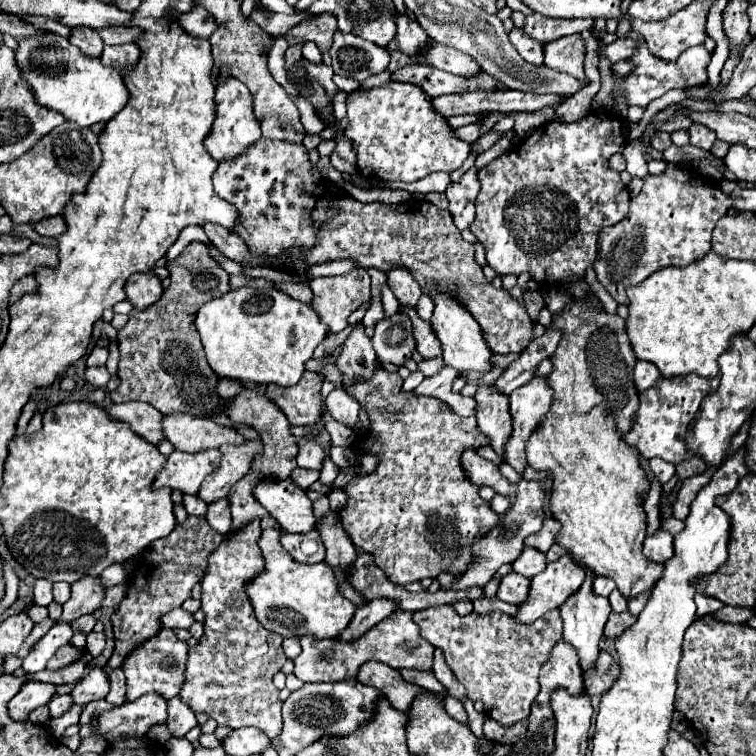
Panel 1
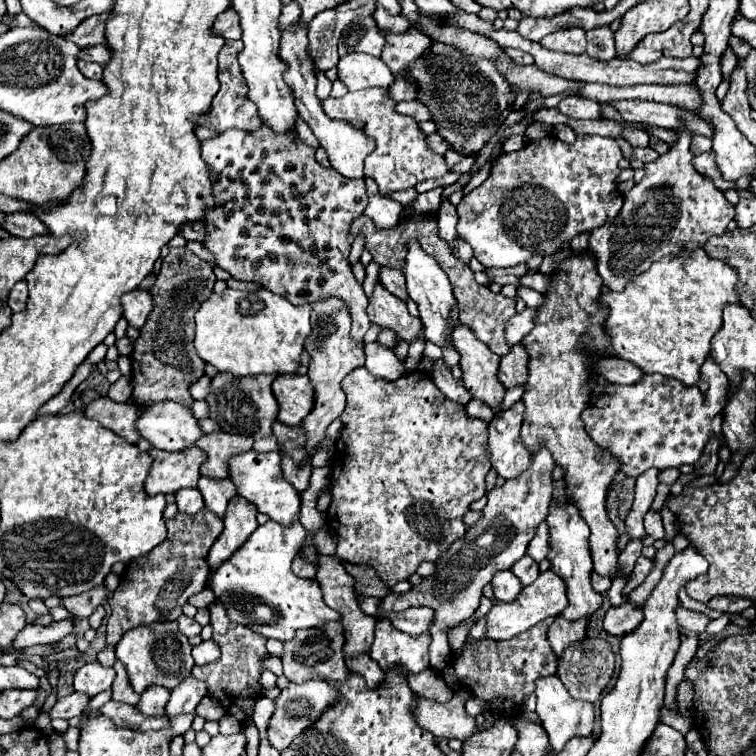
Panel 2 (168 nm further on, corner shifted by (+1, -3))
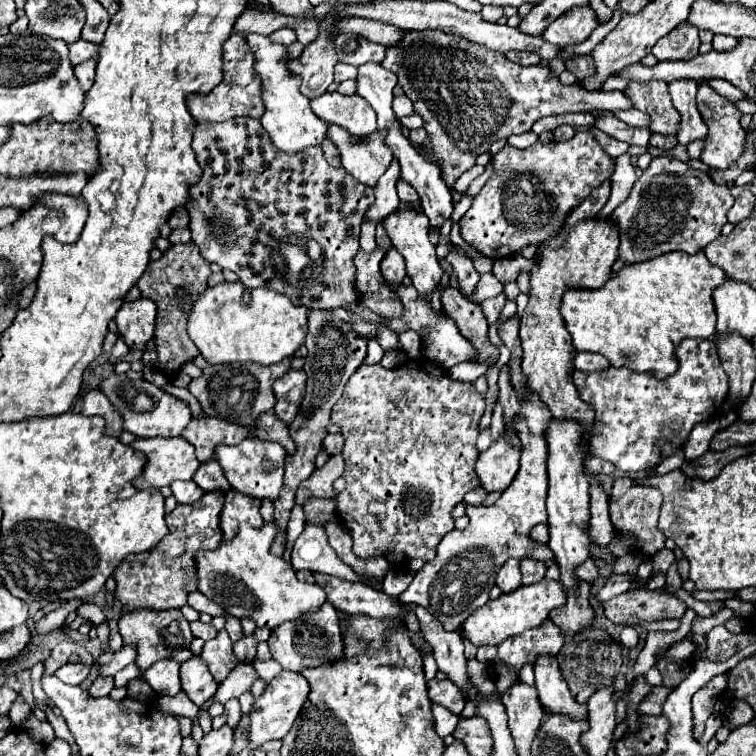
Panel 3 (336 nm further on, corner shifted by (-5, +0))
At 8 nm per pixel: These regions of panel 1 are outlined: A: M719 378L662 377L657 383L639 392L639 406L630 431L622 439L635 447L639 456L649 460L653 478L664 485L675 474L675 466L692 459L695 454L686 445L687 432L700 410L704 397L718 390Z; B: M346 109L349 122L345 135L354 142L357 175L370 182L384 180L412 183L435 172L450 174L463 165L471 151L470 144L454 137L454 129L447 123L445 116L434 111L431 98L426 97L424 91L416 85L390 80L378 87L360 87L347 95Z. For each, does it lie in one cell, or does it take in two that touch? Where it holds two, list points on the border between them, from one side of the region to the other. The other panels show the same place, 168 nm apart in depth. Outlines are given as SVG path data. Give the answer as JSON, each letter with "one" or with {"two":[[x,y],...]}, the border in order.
{"A":{"two":[[649,460],[653,457],[658,457],[670,462],[674,466]]},"B":"one"}

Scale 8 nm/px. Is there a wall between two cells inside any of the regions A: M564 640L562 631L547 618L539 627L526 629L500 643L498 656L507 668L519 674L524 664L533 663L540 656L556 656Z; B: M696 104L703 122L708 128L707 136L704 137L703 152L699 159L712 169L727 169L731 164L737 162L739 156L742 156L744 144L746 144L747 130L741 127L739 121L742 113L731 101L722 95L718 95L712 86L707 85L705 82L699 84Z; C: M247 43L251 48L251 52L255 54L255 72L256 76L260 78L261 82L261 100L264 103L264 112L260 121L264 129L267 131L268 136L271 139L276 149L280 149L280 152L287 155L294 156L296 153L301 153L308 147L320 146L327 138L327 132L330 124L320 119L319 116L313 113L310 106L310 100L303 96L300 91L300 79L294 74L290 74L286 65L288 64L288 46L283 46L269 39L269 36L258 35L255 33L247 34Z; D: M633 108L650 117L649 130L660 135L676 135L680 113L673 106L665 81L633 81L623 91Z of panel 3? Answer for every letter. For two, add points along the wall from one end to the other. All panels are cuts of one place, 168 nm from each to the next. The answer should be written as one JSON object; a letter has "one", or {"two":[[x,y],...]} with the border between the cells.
{"A":"one","B":"one","C":"one","D":"one"}

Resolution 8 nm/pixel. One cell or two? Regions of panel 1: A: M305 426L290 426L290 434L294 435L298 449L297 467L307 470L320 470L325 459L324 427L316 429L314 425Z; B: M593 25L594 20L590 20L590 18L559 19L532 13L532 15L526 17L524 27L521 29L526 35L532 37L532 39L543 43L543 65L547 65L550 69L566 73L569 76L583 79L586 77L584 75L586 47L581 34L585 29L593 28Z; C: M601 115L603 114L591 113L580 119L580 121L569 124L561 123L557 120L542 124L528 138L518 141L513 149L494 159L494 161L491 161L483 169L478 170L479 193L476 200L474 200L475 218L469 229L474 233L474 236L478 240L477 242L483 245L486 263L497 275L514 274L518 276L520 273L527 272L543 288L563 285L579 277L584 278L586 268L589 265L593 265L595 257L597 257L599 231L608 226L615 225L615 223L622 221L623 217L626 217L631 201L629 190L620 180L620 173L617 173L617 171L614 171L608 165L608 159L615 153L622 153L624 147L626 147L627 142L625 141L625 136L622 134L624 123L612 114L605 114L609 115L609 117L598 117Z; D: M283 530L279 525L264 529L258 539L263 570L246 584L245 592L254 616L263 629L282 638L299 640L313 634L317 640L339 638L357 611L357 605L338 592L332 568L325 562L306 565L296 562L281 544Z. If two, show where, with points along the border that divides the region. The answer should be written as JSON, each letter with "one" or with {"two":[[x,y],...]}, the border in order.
{"A":"one","B":{"two":[[580,34],[578,32],[565,34],[543,44]]},"C":"one","D":"one"}

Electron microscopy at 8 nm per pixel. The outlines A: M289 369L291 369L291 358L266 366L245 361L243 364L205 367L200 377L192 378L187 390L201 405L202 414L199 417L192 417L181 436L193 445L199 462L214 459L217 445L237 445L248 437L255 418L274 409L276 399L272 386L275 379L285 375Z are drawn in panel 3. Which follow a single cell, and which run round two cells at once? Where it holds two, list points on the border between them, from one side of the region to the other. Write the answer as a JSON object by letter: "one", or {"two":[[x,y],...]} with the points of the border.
{"A":{"two":[[202,412],[241,424],[250,429]]}}

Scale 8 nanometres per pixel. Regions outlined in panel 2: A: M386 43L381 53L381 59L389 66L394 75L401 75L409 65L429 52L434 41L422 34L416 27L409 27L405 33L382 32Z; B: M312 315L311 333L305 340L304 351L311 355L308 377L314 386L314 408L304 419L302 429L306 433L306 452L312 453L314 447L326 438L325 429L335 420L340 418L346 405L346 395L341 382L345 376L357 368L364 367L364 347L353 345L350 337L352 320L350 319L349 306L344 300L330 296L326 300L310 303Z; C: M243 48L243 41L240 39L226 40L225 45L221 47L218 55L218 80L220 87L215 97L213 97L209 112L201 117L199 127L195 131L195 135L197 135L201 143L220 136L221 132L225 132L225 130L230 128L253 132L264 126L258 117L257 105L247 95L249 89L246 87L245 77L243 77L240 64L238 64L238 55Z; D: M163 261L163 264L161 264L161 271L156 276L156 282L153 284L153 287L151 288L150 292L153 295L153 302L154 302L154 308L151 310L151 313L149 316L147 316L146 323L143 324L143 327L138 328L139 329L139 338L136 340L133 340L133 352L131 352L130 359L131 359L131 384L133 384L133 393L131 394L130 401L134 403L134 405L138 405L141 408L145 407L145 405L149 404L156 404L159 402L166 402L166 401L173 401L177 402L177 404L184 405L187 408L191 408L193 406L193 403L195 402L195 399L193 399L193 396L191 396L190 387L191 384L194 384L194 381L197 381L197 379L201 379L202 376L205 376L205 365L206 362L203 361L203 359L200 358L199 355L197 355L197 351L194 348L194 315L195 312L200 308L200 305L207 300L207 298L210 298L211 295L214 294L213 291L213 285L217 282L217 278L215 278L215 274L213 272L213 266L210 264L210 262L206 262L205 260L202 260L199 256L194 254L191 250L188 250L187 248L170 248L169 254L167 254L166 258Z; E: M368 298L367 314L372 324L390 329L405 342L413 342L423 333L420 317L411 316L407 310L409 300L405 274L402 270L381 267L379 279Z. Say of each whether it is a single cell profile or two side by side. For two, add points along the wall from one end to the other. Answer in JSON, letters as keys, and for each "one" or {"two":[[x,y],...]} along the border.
{"A":"one","B":"one","C":"one","D":"one","E":{"two":[[378,280],[390,293],[397,295],[404,301]]}}

